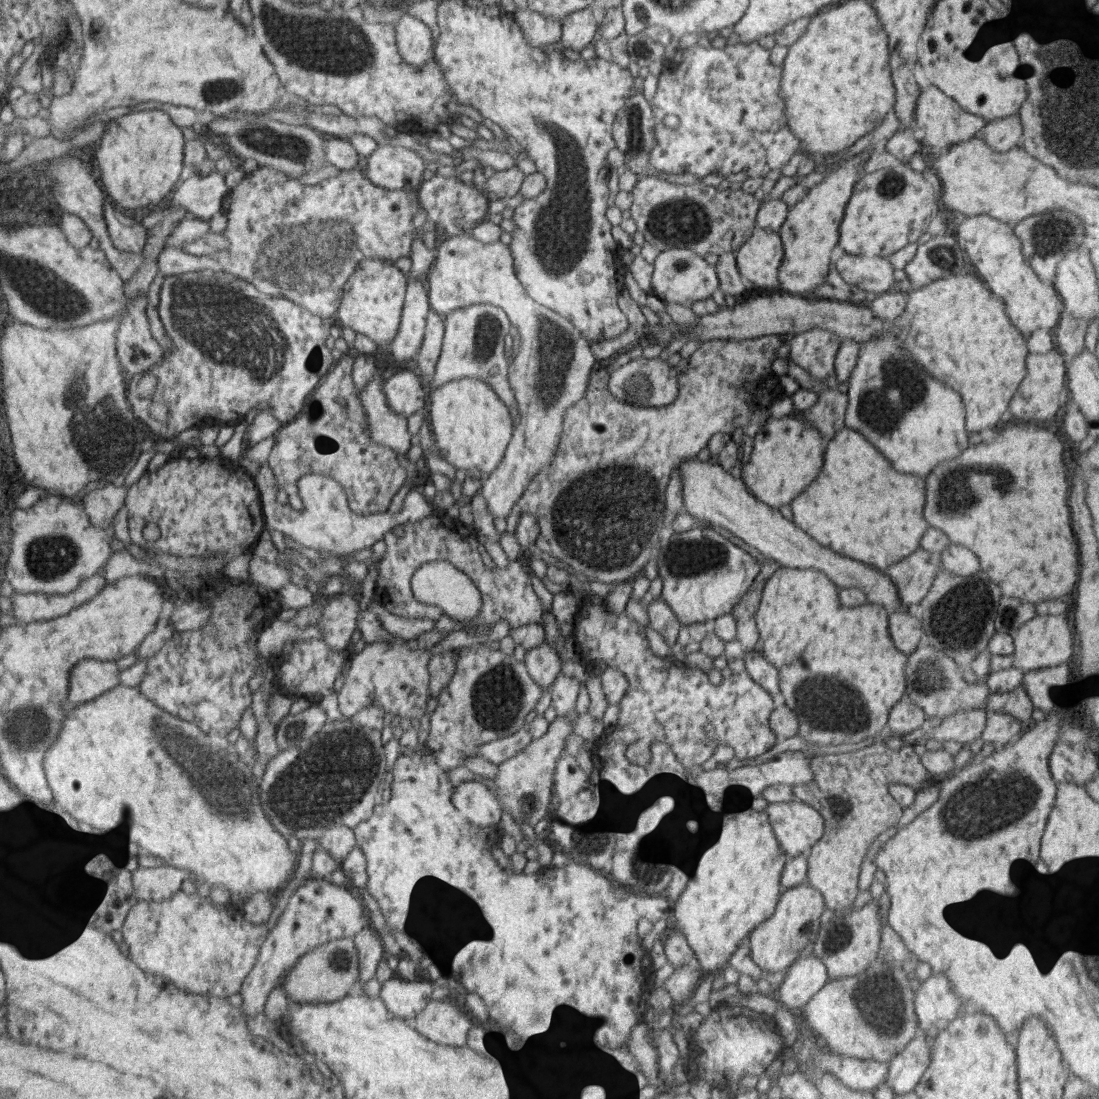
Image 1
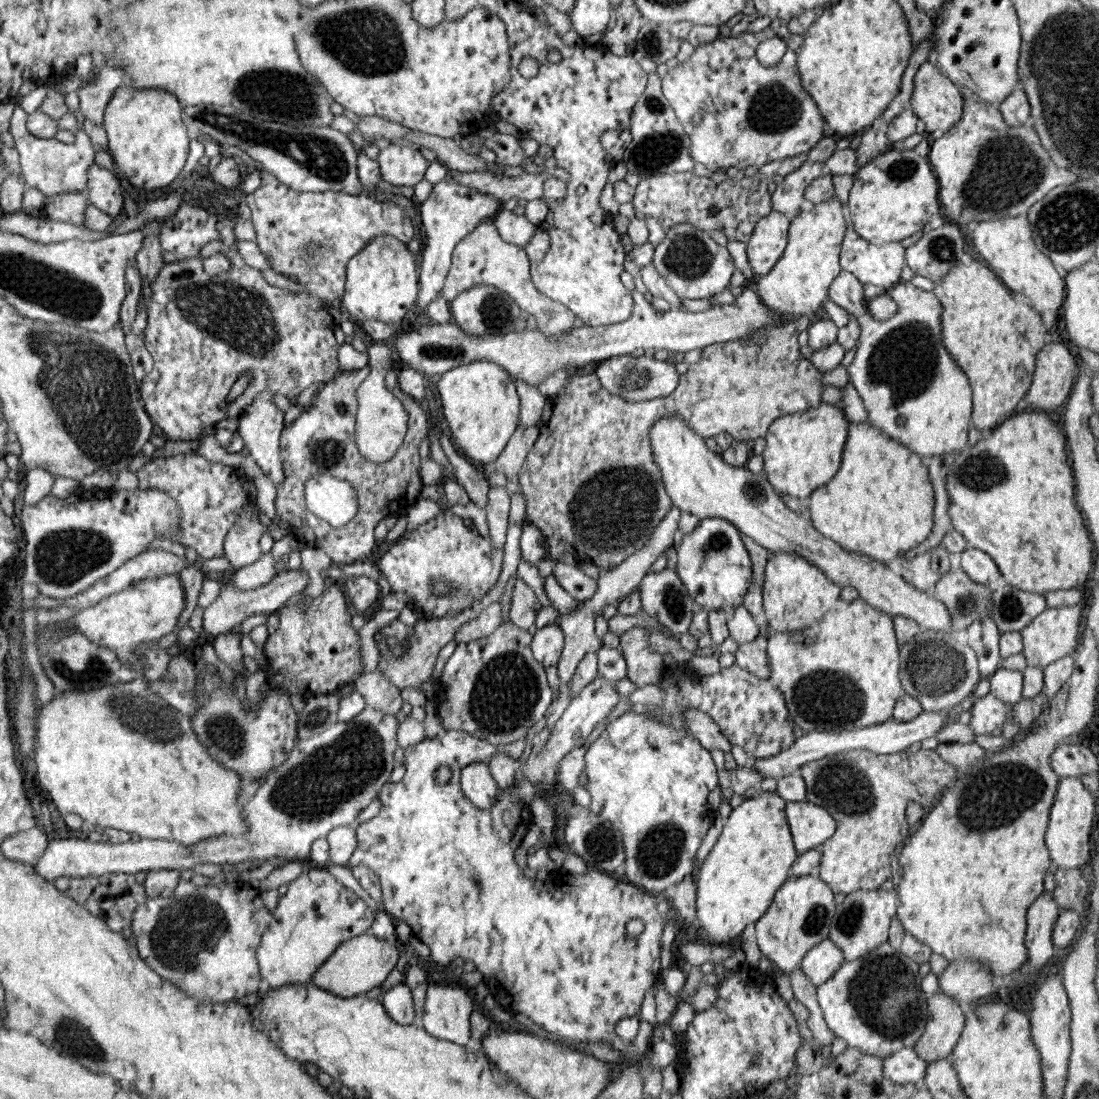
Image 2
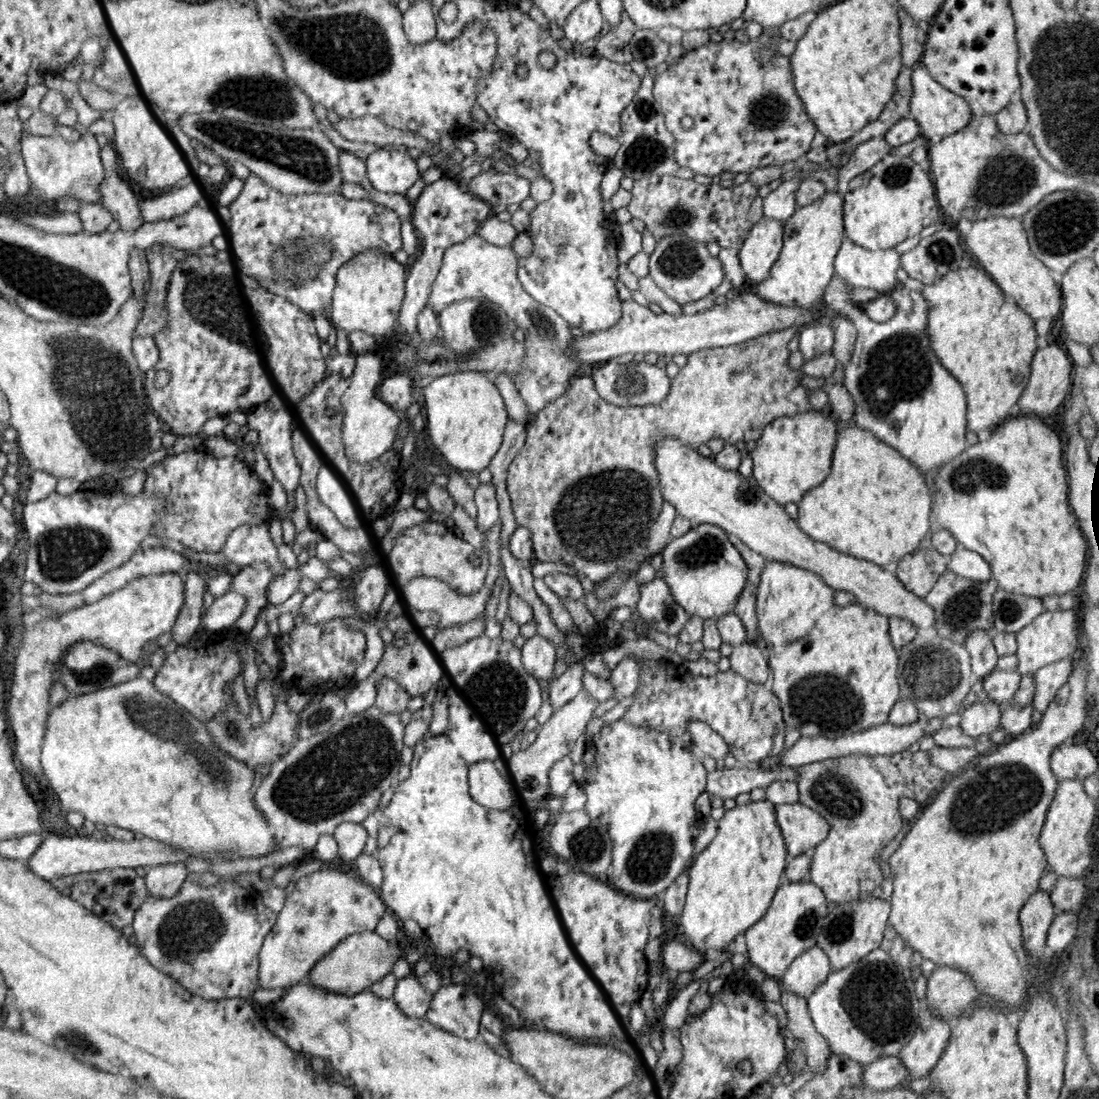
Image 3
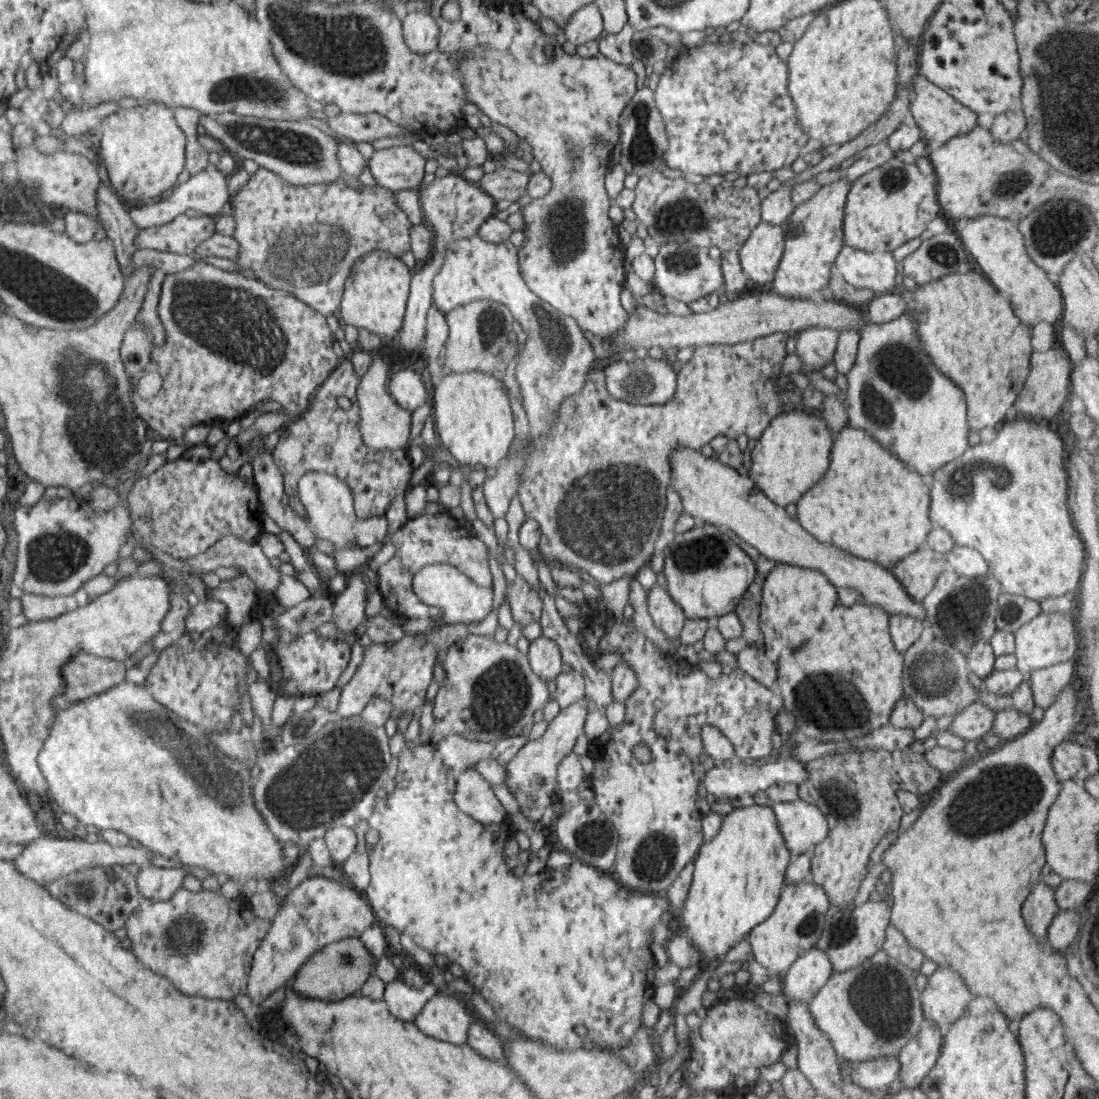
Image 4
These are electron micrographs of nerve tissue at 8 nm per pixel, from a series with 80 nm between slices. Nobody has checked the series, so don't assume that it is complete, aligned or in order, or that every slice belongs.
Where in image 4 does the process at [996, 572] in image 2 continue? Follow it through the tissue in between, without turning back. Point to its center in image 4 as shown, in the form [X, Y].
[964, 561]

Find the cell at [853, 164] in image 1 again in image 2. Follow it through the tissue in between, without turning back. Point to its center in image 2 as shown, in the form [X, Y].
[801, 283]

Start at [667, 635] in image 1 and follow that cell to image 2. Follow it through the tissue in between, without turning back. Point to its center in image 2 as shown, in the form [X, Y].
[664, 596]

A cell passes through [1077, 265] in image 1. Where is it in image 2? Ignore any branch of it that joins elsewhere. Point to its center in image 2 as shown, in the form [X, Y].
[1092, 297]

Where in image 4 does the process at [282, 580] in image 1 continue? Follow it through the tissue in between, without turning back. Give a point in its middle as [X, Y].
[232, 551]

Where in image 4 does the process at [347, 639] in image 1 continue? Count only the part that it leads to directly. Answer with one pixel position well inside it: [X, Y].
[349, 608]

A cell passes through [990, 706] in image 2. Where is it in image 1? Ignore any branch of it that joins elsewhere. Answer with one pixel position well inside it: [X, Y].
[967, 726]

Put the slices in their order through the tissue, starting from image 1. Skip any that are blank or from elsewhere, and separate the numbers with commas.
1, 4, 3, 2

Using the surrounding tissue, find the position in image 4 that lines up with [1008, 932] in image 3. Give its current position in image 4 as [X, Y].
[1012, 930]

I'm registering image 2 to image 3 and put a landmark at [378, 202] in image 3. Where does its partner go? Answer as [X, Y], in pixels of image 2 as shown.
[386, 198]

